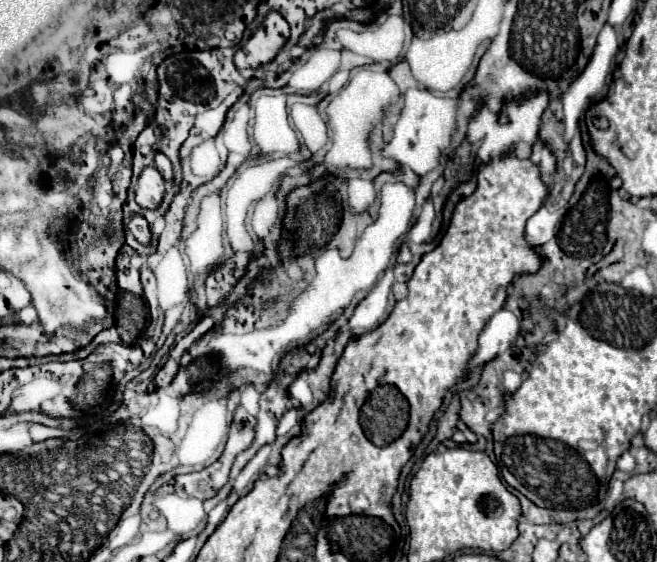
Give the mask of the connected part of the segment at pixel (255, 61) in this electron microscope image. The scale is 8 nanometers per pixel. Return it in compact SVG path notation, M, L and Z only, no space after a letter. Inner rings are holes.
M270 11L264 25L248 39L248 43L240 51L236 51L234 55L236 69L238 71L256 69L264 63L274 61L274 57L280 53L288 37L290 37L290 27L286 19L280 13Z

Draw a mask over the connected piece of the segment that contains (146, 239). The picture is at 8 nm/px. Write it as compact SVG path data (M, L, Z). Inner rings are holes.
M134 215L128 223L128 229L132 231L132 235L142 243L142 245L150 245L152 241L152 235L150 235L150 227L148 227L148 221L142 217L142 215Z

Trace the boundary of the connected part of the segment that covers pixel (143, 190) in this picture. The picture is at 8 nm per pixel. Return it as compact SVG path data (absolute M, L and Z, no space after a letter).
M146 167L138 179L136 203L142 209L156 209L164 199L164 179L156 167Z

